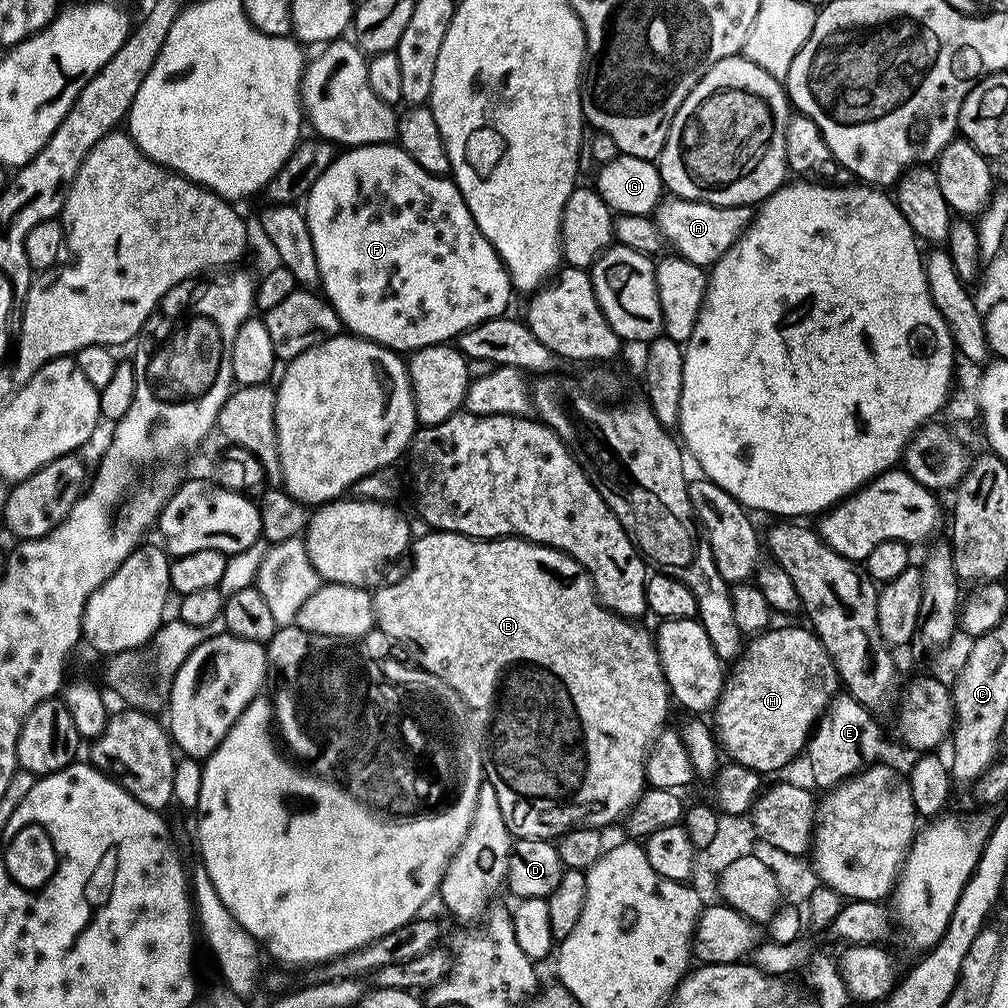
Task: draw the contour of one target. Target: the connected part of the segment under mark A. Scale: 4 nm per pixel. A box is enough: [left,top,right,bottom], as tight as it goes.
[654,195,754,270]

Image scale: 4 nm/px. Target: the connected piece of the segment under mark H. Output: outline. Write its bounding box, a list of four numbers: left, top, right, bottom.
[714,627,838,774]

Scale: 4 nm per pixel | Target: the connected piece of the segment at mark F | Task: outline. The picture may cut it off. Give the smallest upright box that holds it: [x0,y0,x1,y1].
[302,143,514,354]

